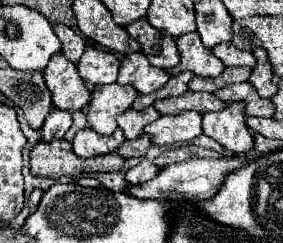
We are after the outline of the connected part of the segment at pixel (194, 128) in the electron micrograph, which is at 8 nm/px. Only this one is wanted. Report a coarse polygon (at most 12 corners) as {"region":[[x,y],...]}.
{"region":[[180,112],[148,124],[158,146],[202,134],[202,114]]}

